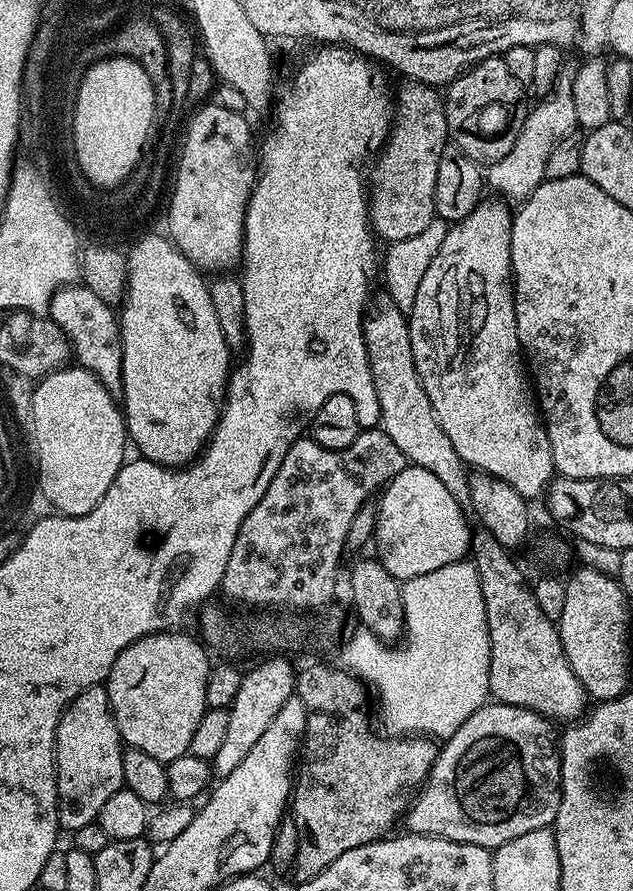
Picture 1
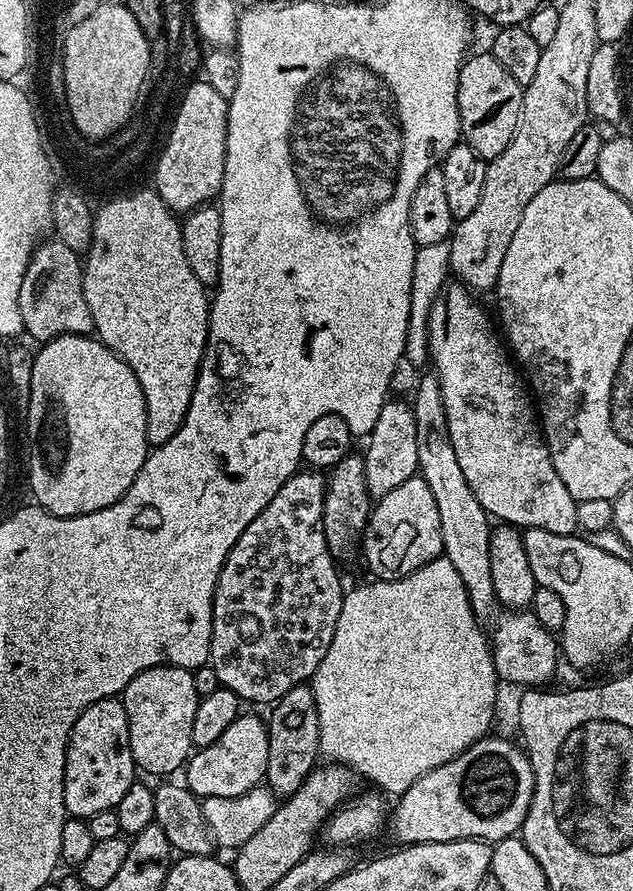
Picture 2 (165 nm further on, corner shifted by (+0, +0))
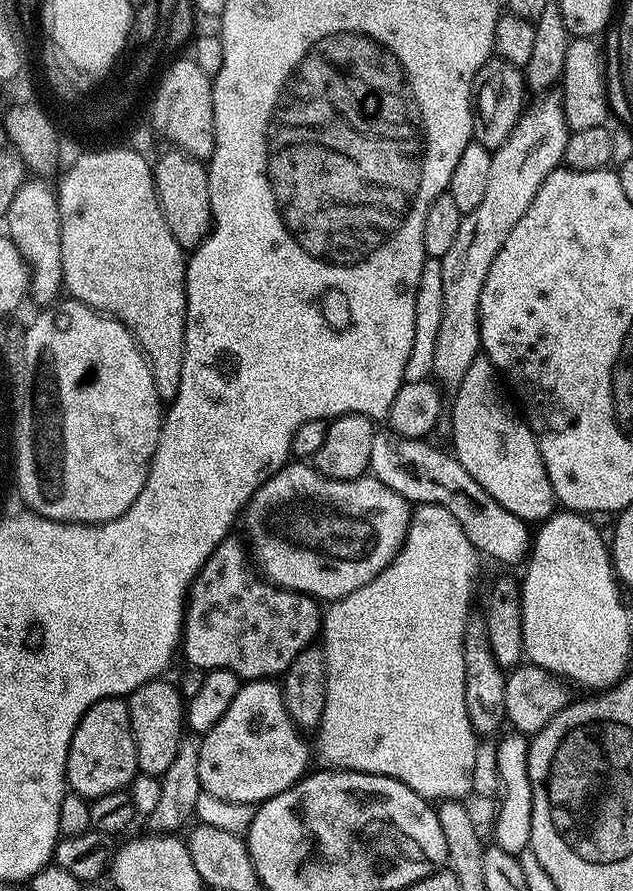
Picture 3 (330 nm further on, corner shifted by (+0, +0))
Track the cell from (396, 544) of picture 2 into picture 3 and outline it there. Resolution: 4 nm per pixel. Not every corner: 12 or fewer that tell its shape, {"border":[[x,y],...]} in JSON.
{"border":[[289,462],[242,513],[268,583],[340,600],[404,544],[371,474]]}

